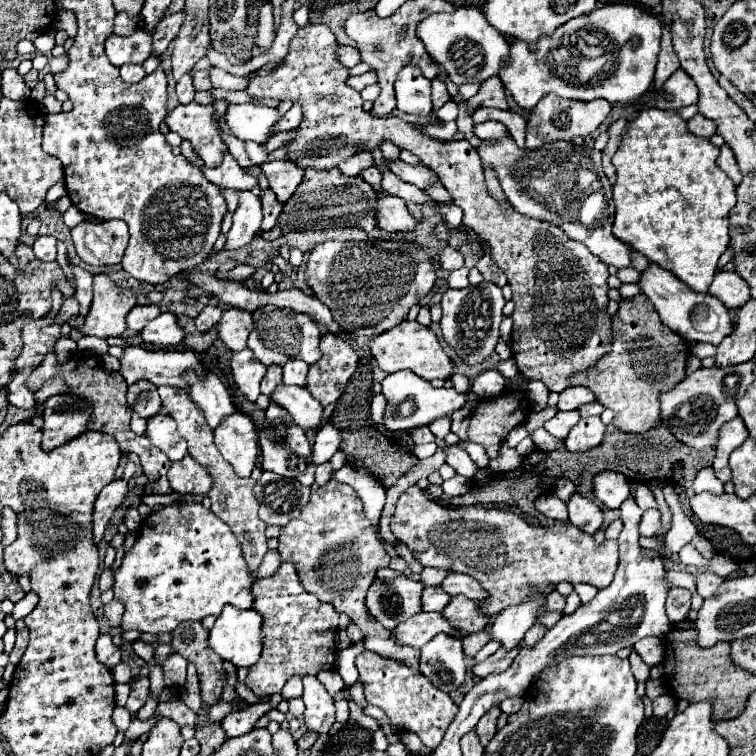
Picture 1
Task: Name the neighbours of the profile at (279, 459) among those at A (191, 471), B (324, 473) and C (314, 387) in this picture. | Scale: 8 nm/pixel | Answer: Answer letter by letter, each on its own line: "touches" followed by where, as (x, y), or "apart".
A: apart
B: touches (314, 473)
C: apart

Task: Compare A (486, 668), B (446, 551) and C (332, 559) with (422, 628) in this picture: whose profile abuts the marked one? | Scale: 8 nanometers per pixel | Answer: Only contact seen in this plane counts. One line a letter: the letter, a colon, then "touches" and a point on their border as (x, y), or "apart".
A: apart
B: apart
C: touches (400, 644)

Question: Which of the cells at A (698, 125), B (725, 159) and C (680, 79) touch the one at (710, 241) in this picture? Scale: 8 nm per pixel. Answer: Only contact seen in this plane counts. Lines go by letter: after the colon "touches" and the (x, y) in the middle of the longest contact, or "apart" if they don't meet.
A: touches (691, 132)
B: touches (723, 170)
C: touches (664, 109)

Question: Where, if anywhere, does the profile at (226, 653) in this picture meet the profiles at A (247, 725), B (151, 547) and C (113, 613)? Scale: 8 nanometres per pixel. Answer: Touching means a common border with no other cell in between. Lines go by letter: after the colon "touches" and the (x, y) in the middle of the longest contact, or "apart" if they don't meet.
A: apart
B: touches (233, 606)
C: apart

